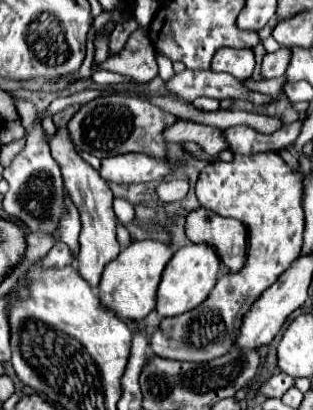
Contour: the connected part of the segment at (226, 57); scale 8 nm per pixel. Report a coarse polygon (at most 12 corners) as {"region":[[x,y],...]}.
{"region":[[217,50],[213,72],[237,80],[251,78],[255,60],[251,50]]}

